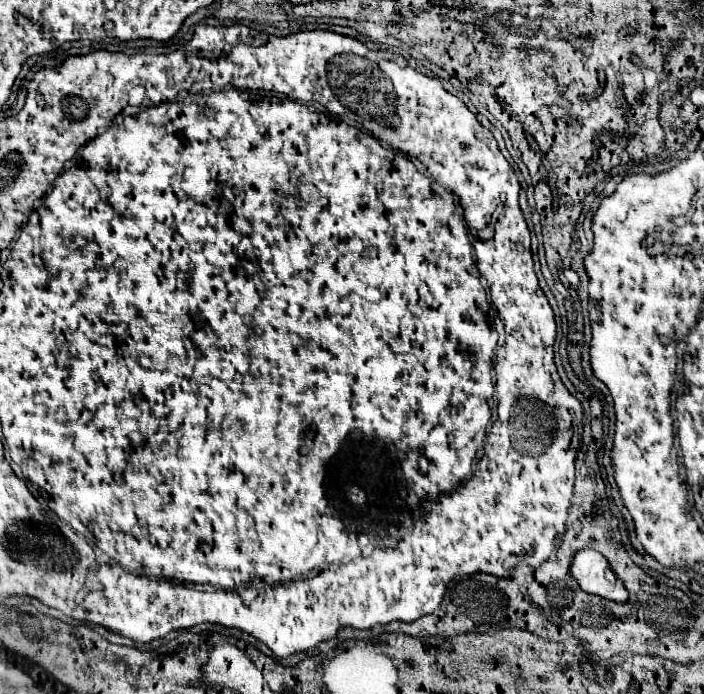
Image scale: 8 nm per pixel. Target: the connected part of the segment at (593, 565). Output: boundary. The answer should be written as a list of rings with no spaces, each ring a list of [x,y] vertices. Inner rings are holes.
[[[585,548],[575,552],[571,562],[571,576],[587,594],[595,594],[613,602],[627,602],[629,598],[623,582],[615,578],[609,562],[597,550]]]

